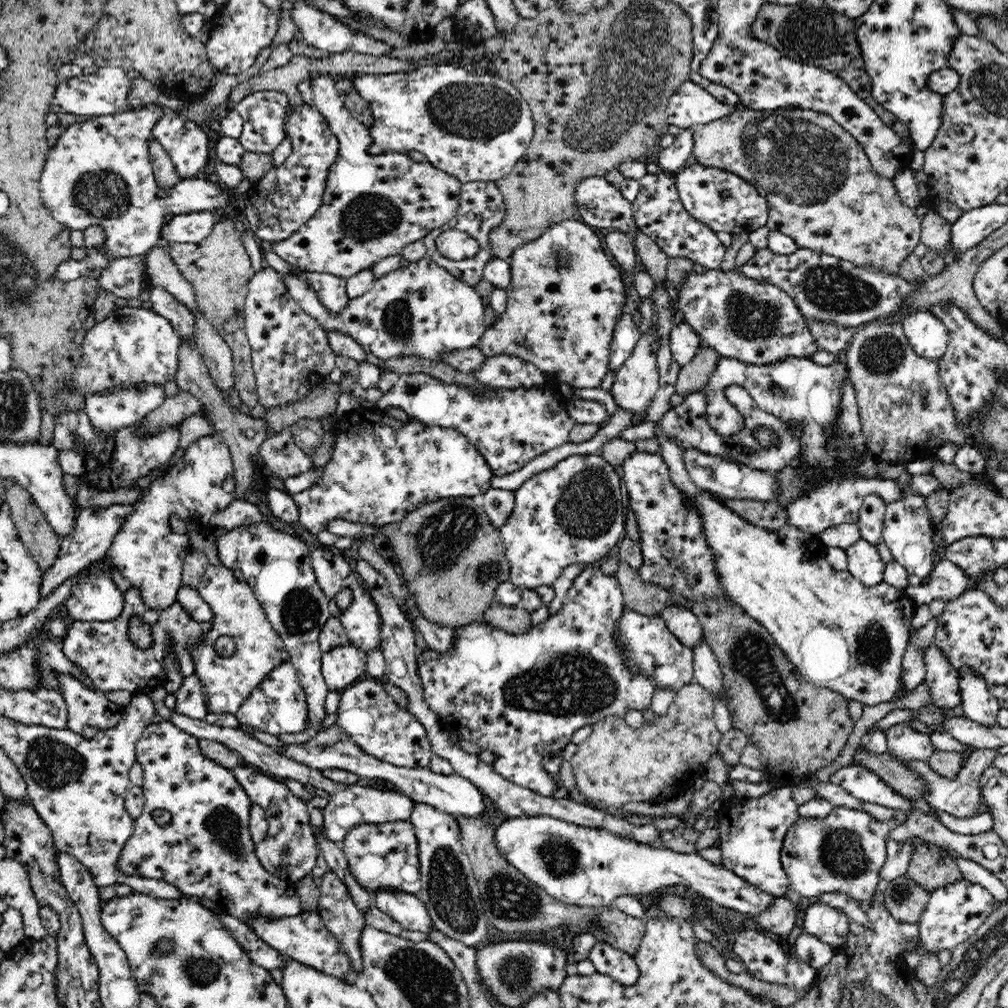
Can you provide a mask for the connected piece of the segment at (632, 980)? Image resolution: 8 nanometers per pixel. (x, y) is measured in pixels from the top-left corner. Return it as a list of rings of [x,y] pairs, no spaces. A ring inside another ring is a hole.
[[[606,942],[594,944],[588,958],[599,974],[606,974],[624,986],[633,986],[639,980],[639,969],[634,957]]]

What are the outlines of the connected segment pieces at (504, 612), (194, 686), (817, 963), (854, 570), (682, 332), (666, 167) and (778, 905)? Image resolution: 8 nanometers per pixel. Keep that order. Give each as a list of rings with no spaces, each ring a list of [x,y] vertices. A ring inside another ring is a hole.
[[[495,605],[484,611],[484,622],[512,634],[529,632],[531,628],[531,613],[516,606]]]
[[[198,674],[184,677],[182,686],[173,694],[176,696],[174,709],[178,714],[202,720],[209,713]]]
[[[803,929],[796,938],[793,948],[799,961],[803,961],[816,970],[832,962],[836,950],[836,947],[822,942],[815,936],[810,936],[807,932],[803,932]]]
[[[862,538],[852,544],[845,554],[848,556],[847,570],[864,586],[874,586],[883,581],[886,564],[882,561],[876,547]]]
[[[686,322],[675,323],[669,336],[669,347],[679,365],[688,364],[702,346],[701,339]]]
[[[684,128],[682,131],[682,134],[675,138],[672,146],[659,152],[657,163],[663,172],[671,175],[675,175],[693,161],[694,138],[692,130]]]
[[[775,897],[772,906],[759,915],[752,915],[752,920],[759,928],[769,931],[773,937],[786,939],[788,934],[794,930],[796,921],[797,904],[787,897]]]

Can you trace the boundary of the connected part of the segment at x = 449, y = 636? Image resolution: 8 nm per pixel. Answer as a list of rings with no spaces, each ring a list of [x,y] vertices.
[[[409,600],[409,612],[406,613],[411,616],[412,622],[417,627],[417,630],[422,633],[427,646],[436,652],[448,652],[448,648],[452,648],[454,644],[454,627],[440,627],[428,623],[422,614],[419,612],[419,608],[415,605],[413,600]]]

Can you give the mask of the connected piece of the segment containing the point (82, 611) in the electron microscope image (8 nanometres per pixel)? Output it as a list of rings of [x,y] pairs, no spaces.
[[[90,569],[73,587],[71,596],[64,602],[67,611],[75,621],[82,623],[88,621],[108,622],[116,620],[120,616],[125,603],[124,593],[122,593],[113,580],[110,573],[106,571],[96,571]]]

